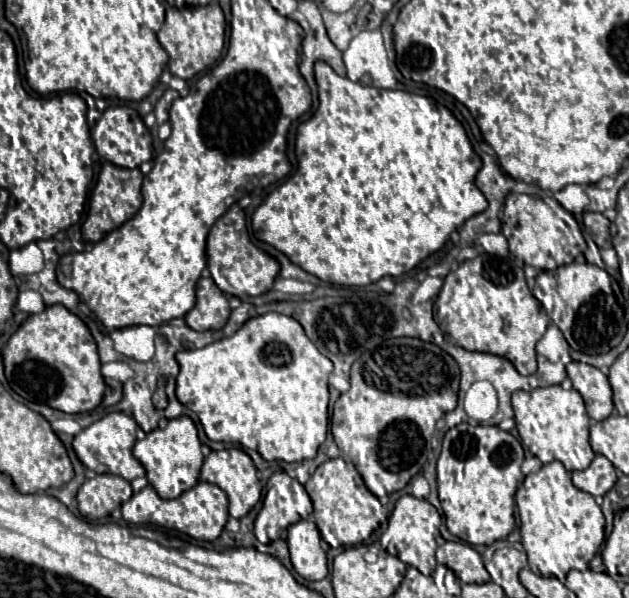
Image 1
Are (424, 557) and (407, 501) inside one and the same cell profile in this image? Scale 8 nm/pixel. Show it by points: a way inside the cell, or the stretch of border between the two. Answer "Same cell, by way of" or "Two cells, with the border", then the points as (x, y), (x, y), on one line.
Same cell, by way of (420, 545), (420, 528)

